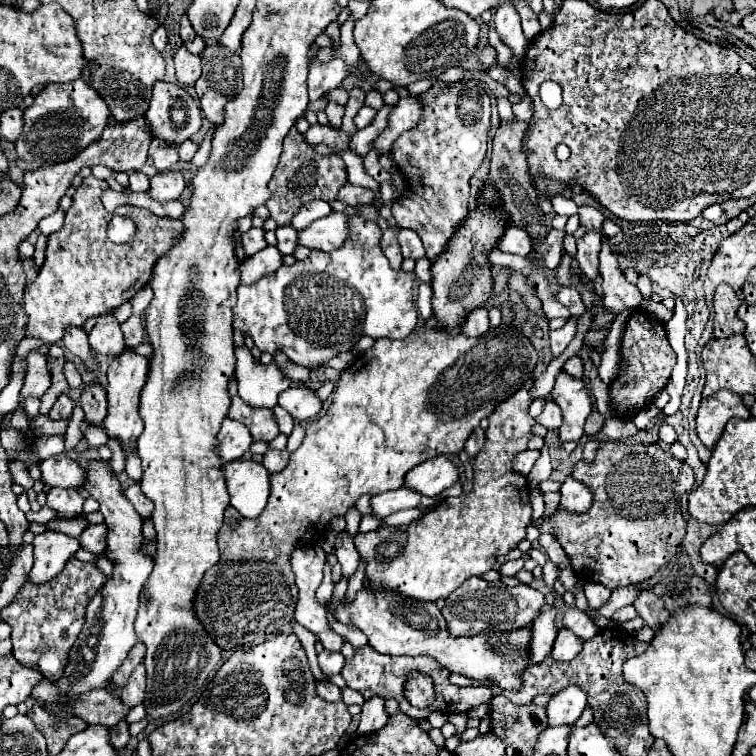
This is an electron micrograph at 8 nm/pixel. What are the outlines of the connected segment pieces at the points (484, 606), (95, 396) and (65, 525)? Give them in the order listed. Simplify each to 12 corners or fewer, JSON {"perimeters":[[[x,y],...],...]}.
{"perimeters":[[[471,577],[441,613],[453,637],[529,627],[545,605],[529,585]],[[101,383],[83,385],[77,399],[85,423],[101,425],[107,395]],[[85,516],[72,520],[52,519],[47,529],[79,537],[89,522]]]}

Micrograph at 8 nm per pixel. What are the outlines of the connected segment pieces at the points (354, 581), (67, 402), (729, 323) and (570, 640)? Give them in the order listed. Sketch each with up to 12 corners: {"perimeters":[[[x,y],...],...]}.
{"perimeters":[[[361,561],[357,571],[349,579],[347,597],[363,587],[365,563]],[[61,395],[53,409],[51,419],[71,419],[73,401]],[[719,285],[713,297],[713,335],[743,333],[737,293]],[[569,629],[557,633],[551,657],[571,661],[583,641]]]}

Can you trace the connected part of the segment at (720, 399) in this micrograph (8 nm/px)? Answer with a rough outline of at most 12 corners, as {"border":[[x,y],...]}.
{"border":[[733,391],[701,399],[697,435],[713,449],[725,423],[749,419],[749,409]]}

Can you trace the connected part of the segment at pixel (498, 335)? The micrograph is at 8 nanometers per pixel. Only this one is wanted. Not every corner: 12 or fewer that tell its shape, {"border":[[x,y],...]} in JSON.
{"border":[[513,325],[375,339],[227,507],[197,591],[239,651],[293,621],[291,551],[459,453],[537,363]]}

